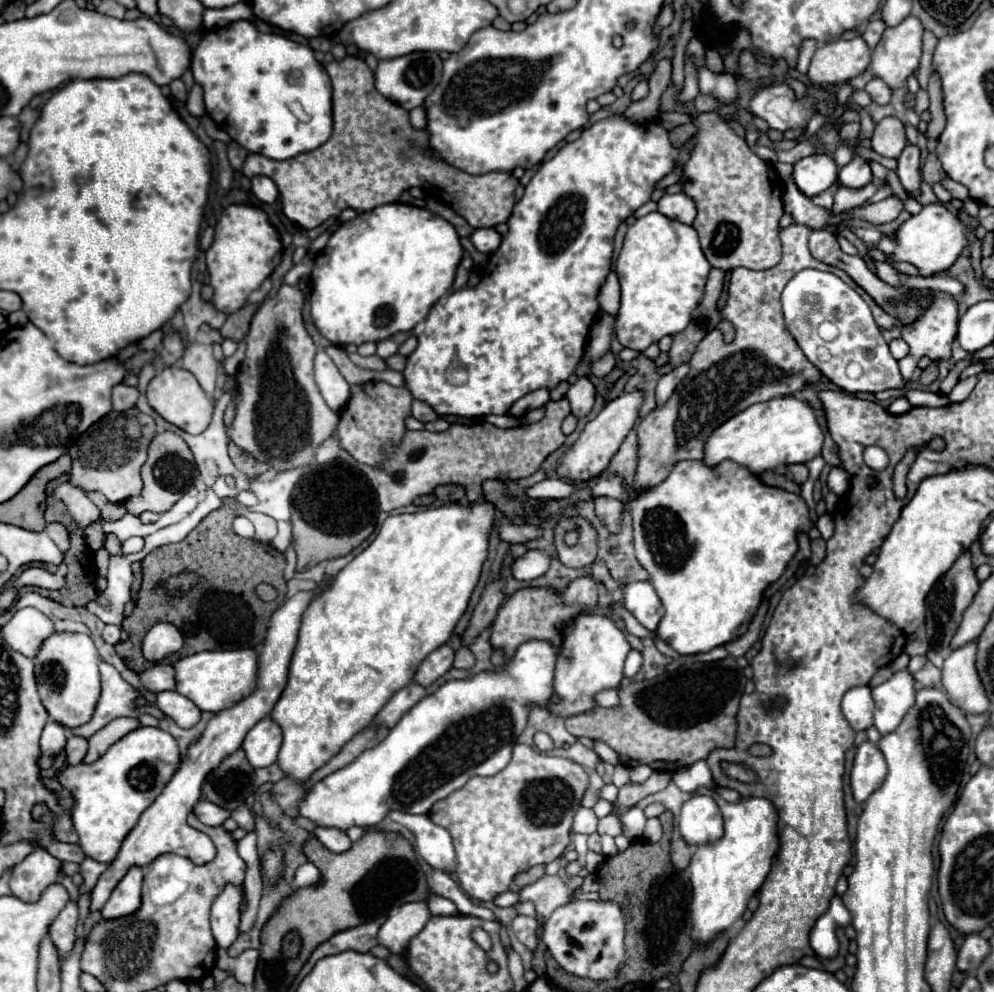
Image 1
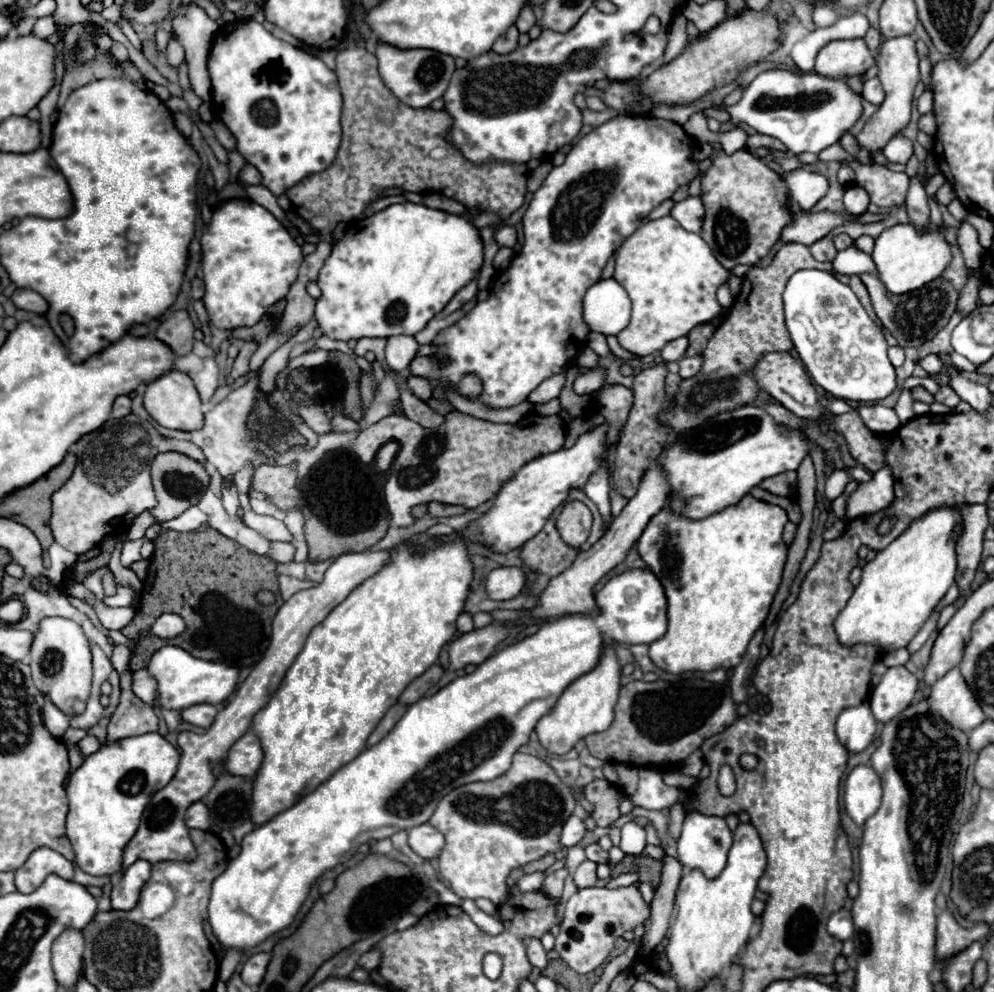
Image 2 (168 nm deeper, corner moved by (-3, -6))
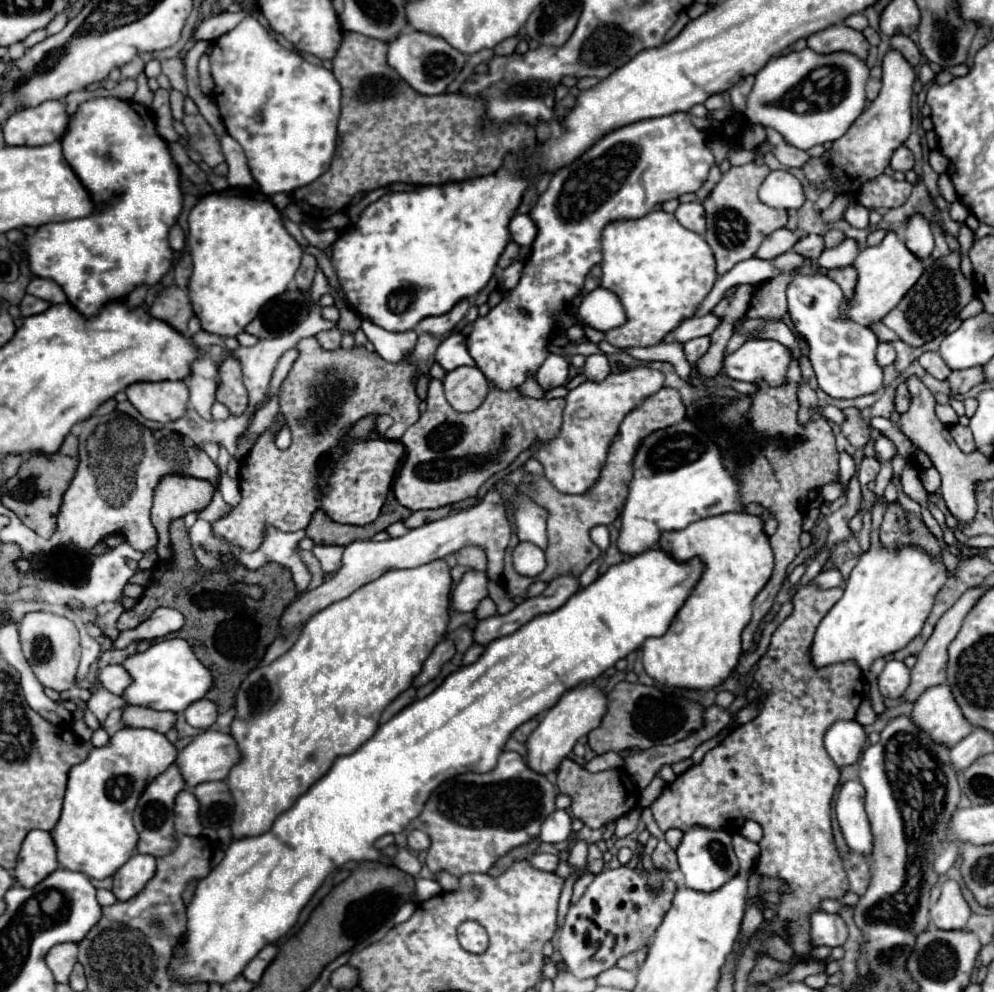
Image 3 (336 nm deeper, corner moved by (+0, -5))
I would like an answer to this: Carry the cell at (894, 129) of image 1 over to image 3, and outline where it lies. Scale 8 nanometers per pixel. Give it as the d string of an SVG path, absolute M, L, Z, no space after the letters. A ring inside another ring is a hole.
M904 145L898 147L898 149L894 151L894 155L892 155L892 163L890 163L890 165L892 165L894 171L902 171L902 173L910 171L910 169L914 167L914 157L912 157L910 149L906 149Z

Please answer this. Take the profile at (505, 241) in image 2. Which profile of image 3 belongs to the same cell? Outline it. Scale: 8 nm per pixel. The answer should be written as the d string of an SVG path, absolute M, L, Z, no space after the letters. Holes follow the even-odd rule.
M514 215L512 223L510 223L510 233L512 233L512 239L522 245L522 247L528 247L532 245L534 241L534 235L538 233L538 229L534 227L534 221L530 219L530 215Z

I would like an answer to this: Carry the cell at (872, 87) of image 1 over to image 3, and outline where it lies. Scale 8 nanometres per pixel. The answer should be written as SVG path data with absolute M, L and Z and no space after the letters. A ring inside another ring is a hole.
M872 67L870 79L868 79L868 85L866 85L866 93L868 93L870 101L874 101L878 91L880 91L880 77L882 77L882 69L880 67Z

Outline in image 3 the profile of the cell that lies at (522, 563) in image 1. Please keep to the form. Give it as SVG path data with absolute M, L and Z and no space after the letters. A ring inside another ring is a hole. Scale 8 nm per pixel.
M466 571L462 579L454 585L452 591L452 607L460 613L470 613L476 605L488 595L486 591L488 575L484 571Z

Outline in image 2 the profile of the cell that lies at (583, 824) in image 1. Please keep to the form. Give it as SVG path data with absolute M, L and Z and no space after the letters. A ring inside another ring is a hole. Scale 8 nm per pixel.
M571 816L571 818L567 820L567 824L563 826L561 844L563 844L565 848L569 848L569 846L575 846L575 844L579 844L579 842L583 840L585 832L587 832L587 826L585 826L585 822L583 822L581 818L577 818L577 816Z

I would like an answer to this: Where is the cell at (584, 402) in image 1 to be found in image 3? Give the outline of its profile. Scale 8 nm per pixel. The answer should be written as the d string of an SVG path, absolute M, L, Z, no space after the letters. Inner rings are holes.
M596 353L596 355L590 355L586 359L586 365L584 365L584 375L586 379L590 381L602 381L608 377L610 373L610 365L608 365L608 359L604 353Z

